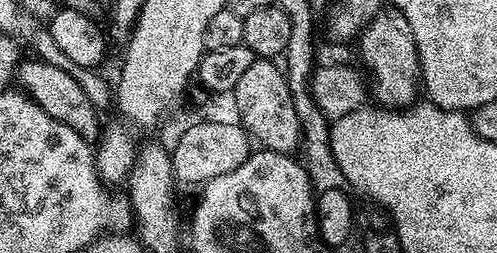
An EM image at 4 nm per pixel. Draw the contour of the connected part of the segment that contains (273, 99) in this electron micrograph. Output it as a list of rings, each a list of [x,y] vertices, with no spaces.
[[[257,58],[241,74],[231,98],[235,100],[238,121],[262,149],[290,155],[296,151],[296,147],[300,147],[303,140],[302,132],[286,73],[279,64],[275,64],[278,63],[272,59]]]

